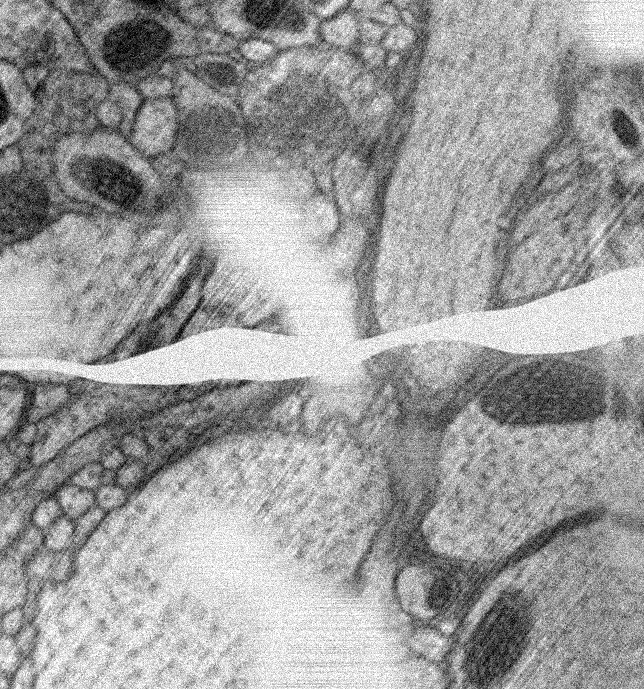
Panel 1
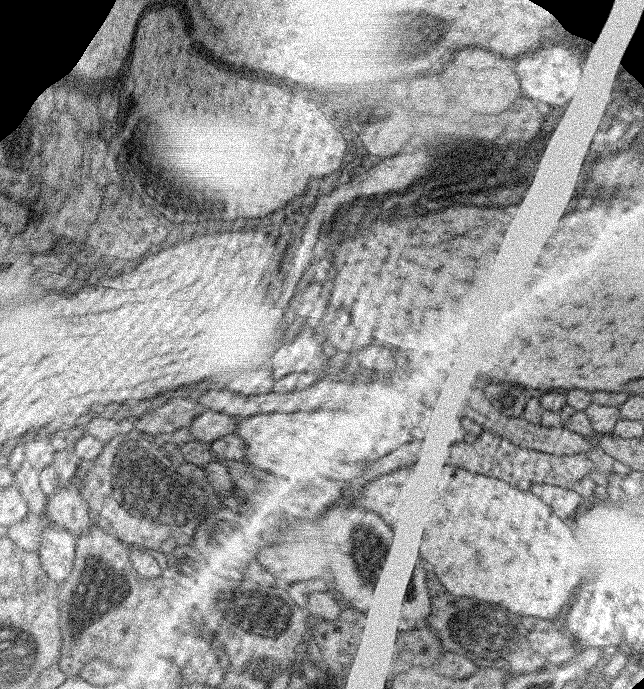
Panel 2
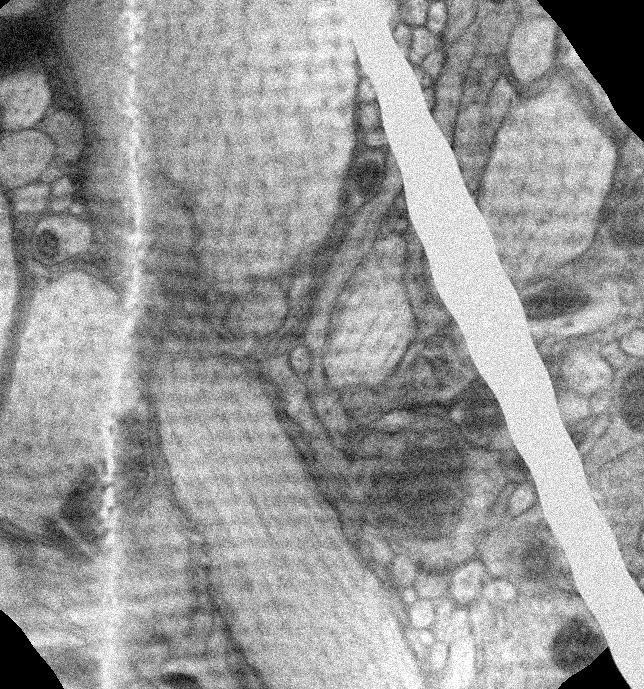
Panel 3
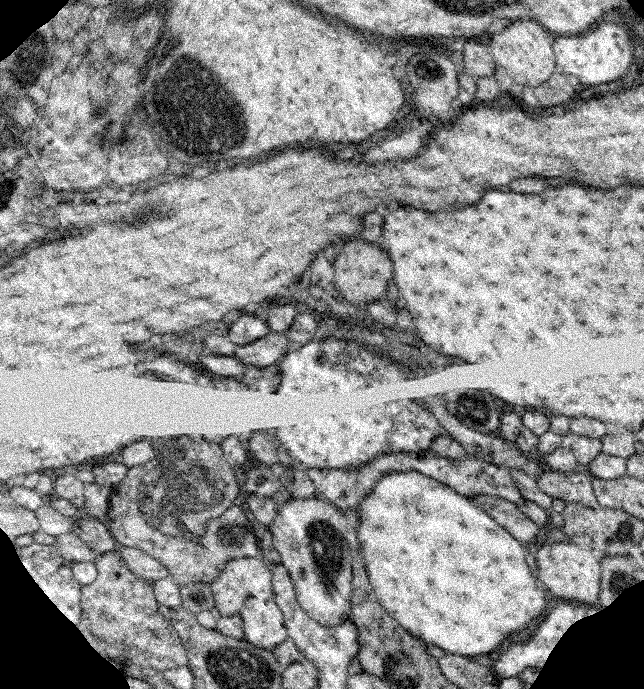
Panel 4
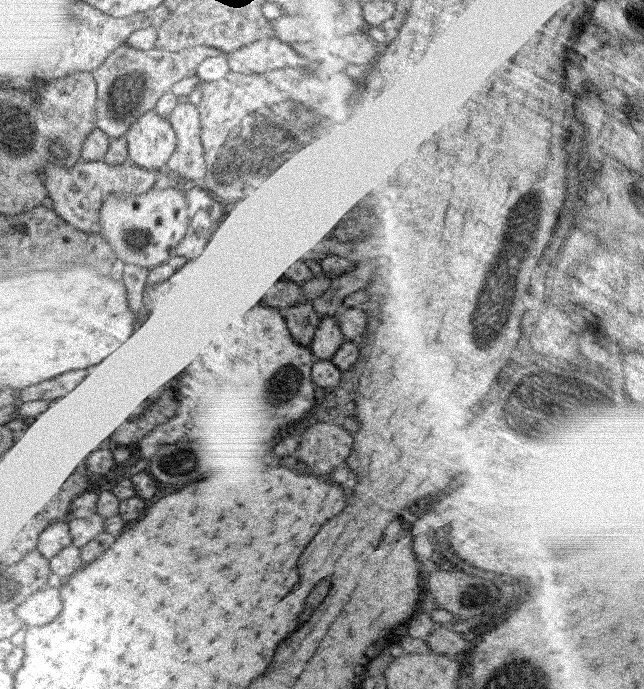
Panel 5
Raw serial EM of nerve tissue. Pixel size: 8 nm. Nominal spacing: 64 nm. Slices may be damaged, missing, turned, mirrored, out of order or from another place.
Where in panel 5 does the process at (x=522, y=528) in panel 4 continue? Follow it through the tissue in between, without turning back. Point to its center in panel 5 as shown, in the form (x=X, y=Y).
(x=54, y=389)

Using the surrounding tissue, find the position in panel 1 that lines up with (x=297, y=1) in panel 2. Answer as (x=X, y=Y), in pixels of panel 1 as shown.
(x=560, y=623)

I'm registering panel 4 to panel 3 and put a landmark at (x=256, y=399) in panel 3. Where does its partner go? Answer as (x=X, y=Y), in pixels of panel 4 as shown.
(x=260, y=282)

